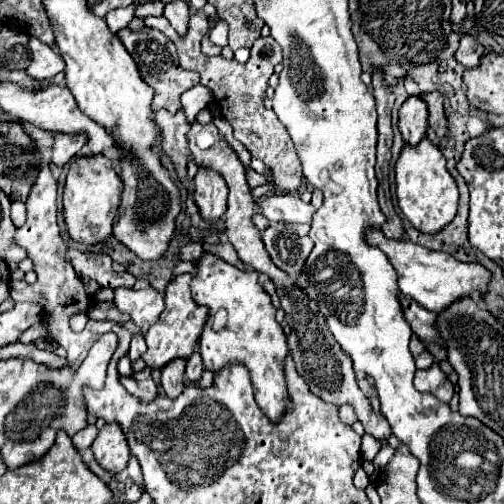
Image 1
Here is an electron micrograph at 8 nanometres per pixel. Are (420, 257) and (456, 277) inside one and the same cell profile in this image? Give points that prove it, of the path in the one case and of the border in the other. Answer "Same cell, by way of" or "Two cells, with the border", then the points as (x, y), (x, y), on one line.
Same cell, by way of (450, 269)

